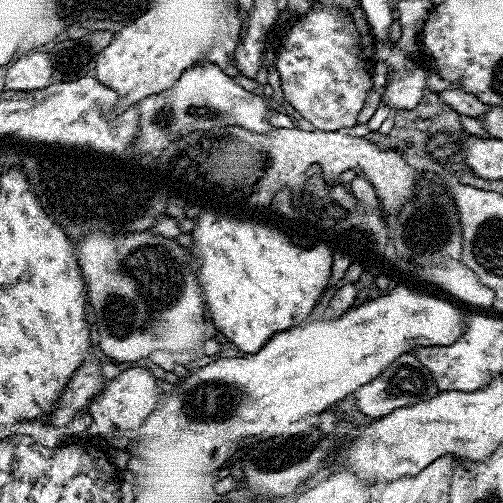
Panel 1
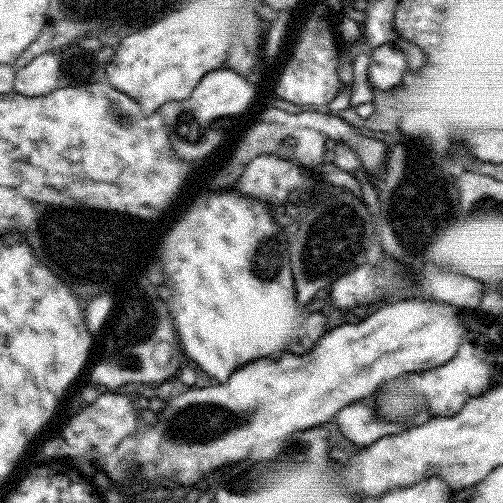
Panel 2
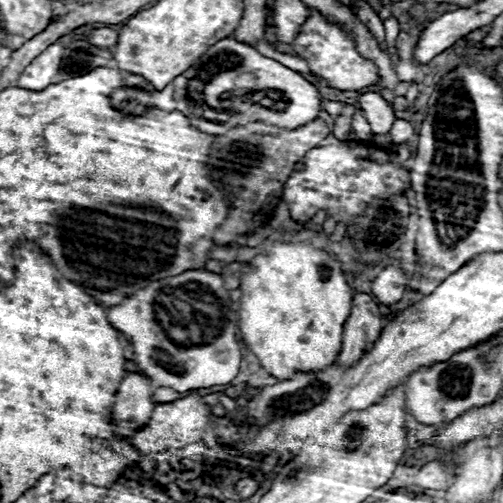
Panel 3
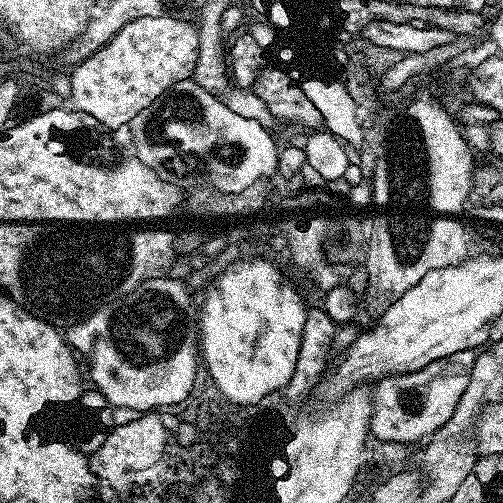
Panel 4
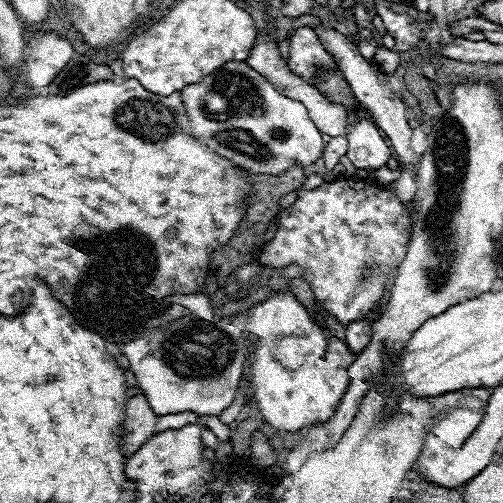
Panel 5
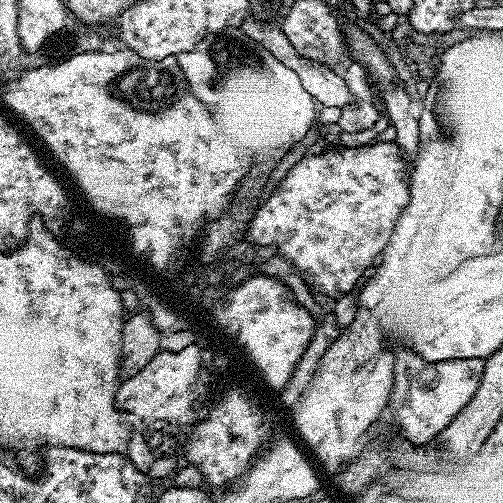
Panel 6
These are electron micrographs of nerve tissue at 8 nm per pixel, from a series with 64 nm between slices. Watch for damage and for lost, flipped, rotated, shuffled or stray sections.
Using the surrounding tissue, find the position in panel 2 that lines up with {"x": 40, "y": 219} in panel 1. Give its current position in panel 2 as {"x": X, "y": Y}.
{"x": 42, "y": 268}

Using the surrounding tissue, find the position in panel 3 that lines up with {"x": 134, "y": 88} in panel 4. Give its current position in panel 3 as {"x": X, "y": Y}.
{"x": 181, "y": 45}

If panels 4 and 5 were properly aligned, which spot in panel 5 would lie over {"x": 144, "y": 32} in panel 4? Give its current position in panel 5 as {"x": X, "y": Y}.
{"x": 201, "y": 12}

